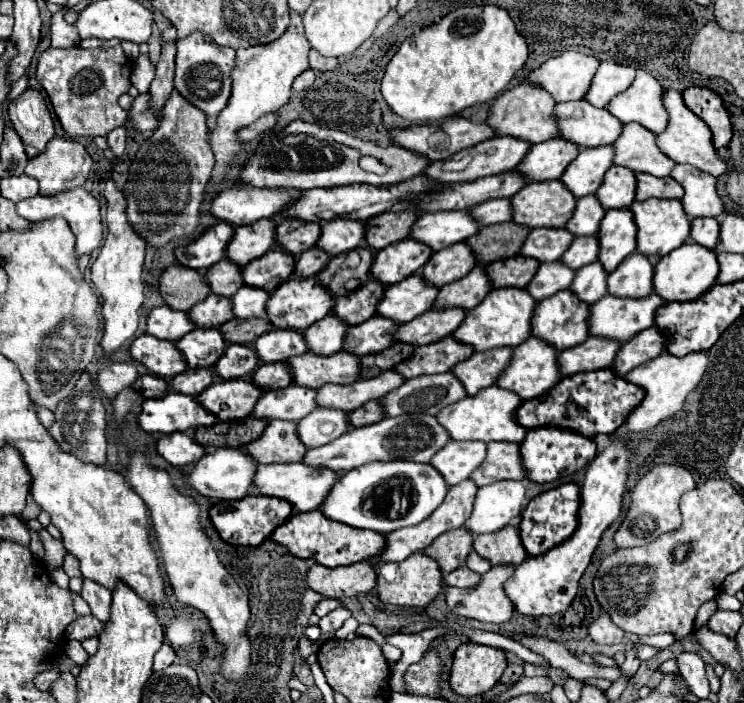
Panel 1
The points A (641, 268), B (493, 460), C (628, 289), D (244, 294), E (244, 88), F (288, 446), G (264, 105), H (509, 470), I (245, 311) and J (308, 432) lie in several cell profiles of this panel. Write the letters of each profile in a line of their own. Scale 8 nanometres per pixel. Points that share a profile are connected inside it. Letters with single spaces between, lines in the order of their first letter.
A C
B H
D I
E G
F
J

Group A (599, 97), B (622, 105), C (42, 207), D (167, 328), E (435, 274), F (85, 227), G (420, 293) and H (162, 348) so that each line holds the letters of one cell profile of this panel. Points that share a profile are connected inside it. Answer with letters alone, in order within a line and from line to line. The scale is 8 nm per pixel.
A
B
C F
D
E
G
H

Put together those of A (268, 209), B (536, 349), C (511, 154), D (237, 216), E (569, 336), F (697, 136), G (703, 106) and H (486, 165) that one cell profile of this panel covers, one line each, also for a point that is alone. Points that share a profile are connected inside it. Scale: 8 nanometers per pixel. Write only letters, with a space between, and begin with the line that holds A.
A D
B
C H
E
F
G

